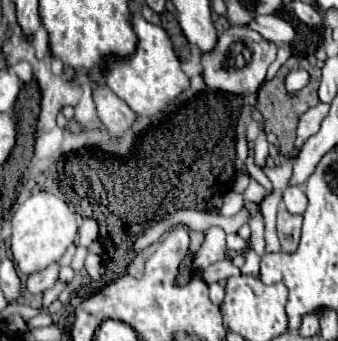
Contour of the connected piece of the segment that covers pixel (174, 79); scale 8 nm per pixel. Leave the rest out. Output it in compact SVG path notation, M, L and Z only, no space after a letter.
M133 16L133 30L139 38L137 50L127 60L115 60L107 66L105 84L127 102L127 106L139 116L153 116L165 110L183 90L189 88L189 78L181 70L181 62L171 46L167 32L161 26L149 24L141 16Z

